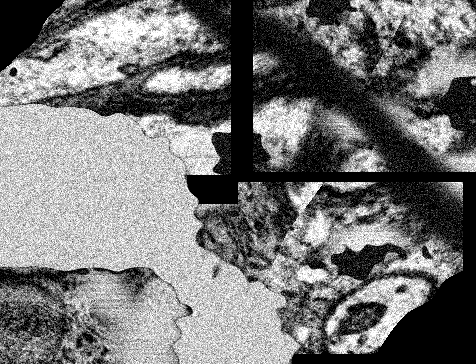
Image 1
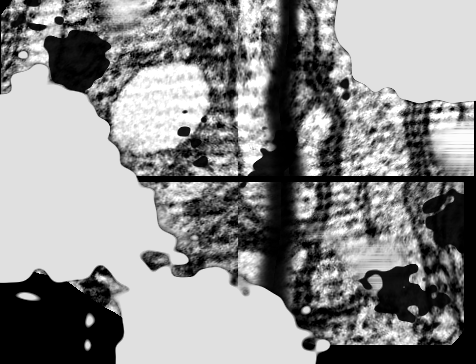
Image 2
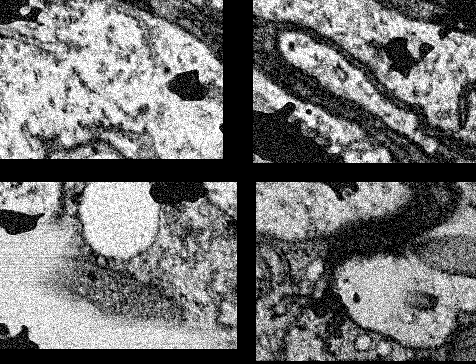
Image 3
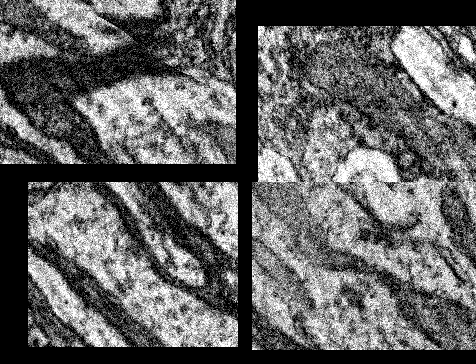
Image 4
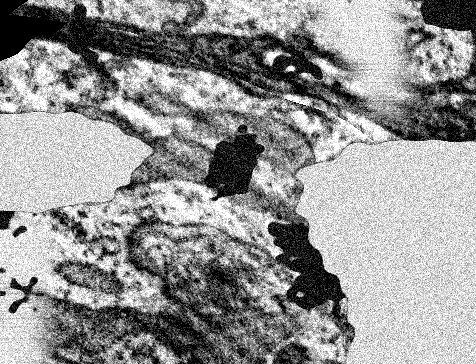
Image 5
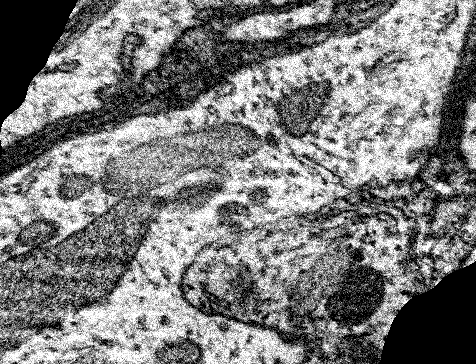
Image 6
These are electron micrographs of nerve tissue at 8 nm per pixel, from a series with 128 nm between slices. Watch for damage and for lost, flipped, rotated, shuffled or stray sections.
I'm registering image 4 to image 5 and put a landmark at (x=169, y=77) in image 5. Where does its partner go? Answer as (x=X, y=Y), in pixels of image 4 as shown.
(x=296, y=328)

